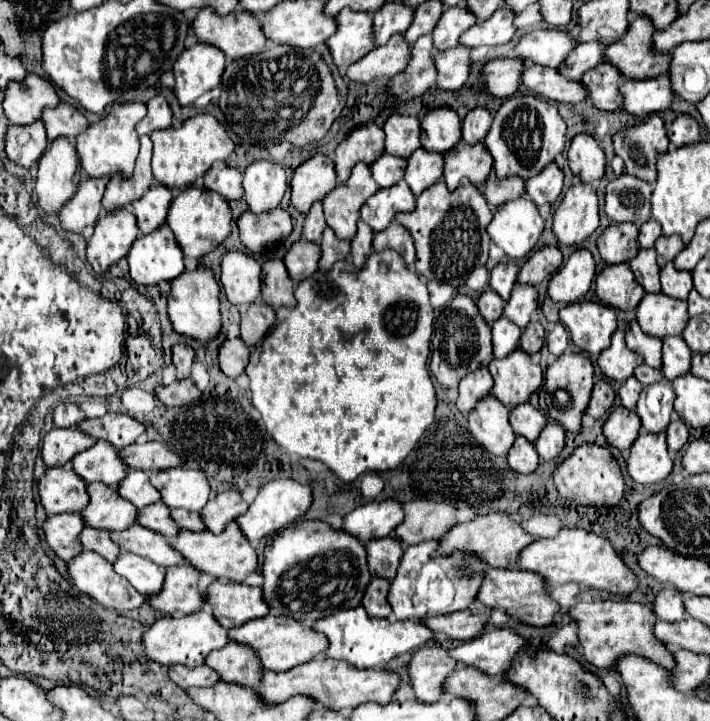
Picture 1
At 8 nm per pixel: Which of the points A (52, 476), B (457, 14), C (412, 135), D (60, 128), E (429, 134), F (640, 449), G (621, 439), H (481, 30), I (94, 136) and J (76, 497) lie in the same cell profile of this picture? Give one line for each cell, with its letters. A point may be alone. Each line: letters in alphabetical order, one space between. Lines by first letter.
A J
B
C
D
E
F
G
H
I

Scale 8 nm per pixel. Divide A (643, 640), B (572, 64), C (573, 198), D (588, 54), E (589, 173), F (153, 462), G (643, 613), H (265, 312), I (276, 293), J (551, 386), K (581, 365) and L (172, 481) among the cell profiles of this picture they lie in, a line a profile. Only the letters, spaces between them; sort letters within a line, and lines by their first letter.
A G
B D
C
E
F
H
I
J K
L

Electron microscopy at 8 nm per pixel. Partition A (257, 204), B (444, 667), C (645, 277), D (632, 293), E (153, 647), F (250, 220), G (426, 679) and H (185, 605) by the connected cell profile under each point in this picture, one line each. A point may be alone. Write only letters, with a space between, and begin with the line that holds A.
A
B G
C
D
E
F
H

